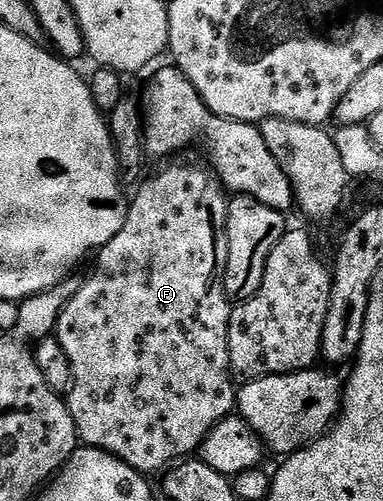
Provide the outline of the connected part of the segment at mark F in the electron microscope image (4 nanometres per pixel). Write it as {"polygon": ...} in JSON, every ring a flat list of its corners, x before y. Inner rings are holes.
{"polygon":[[169,162,162,172,157,172,153,177,142,179,136,185,133,200,131,196,131,203,128,205,125,213,125,221,123,222,123,230,119,230,119,234,115,234,115,238,111,238,111,242,107,242,107,246,103,246,95,256,97,259,97,269,86,278,85,284,83,283,78,287,77,293,73,295,67,302,65,309,61,311,61,316,57,319,56,338,59,346,63,350,63,354,69,363,69,374,71,383,67,393,67,403,69,405,69,413,77,427,77,435,82,445,98,448,104,452,110,452,115,458,119,458,127,466,131,466,135,471,142,474,150,474,149,472,164,473,174,462,180,462,186,458,192,457,194,453,201,447,201,443,207,438,207,434,211,434,211,430,223,418,234,415,235,405,237,402,238,389,233,388,233,380,235,381,234,373,231,371,229,362,229,313,231,311,231,301,229,295,225,292,225,271,227,270,227,230,225,229,225,222,222,214,229,211,230,197,227,195,226,189,223,187,220,180,204,163,201,164,173,164,177,162]]}

